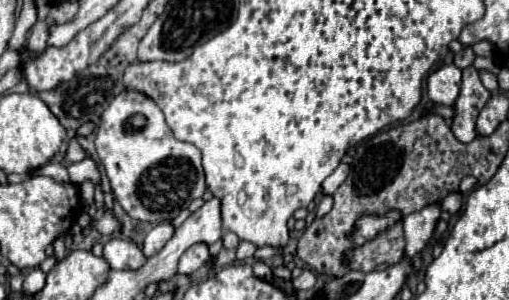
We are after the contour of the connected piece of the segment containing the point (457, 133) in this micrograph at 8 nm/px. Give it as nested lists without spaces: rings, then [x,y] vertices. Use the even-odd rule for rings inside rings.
[[[466,67],[462,71],[462,85],[460,95],[454,101],[454,119],[452,119],[452,133],[460,143],[470,143],[476,137],[476,117],[480,109],[490,99],[490,91],[482,85],[478,71],[474,67]]]

